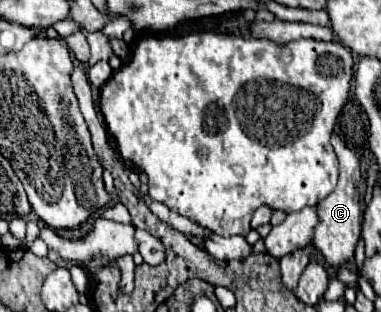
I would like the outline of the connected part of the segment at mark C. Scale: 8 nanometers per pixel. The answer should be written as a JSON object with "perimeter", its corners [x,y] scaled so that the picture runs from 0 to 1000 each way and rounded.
{"perimeter":[[[885,426],[869,433],[869,465],[890,510],[890,587],[874,619],[864,619],[848,644],[827,657],[837,715],[822,734],[822,785],[848,811],[858,843],[869,843],[874,856],[890,856],[890,849],[906,849],[927,824],[932,785],[948,753],[948,683],[953,676],[948,676],[948,625],[937,612],[937,574],[948,574],[948,542],[942,542],[937,497],[921,478],[911,478],[906,452]]]}

